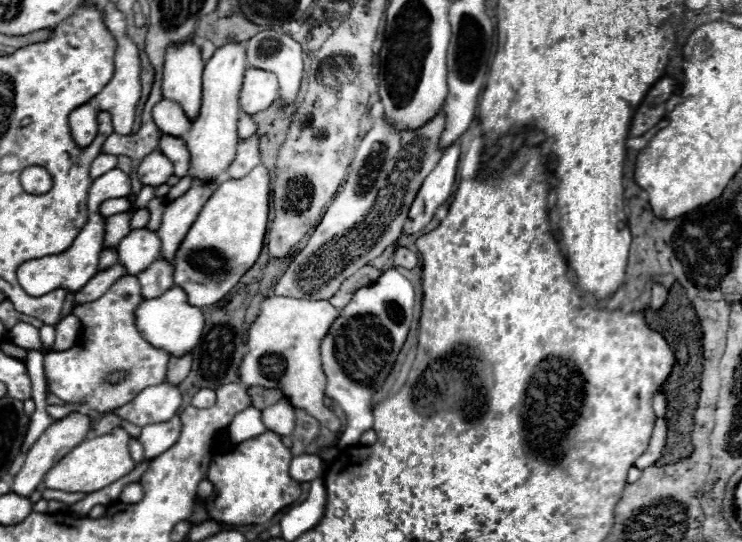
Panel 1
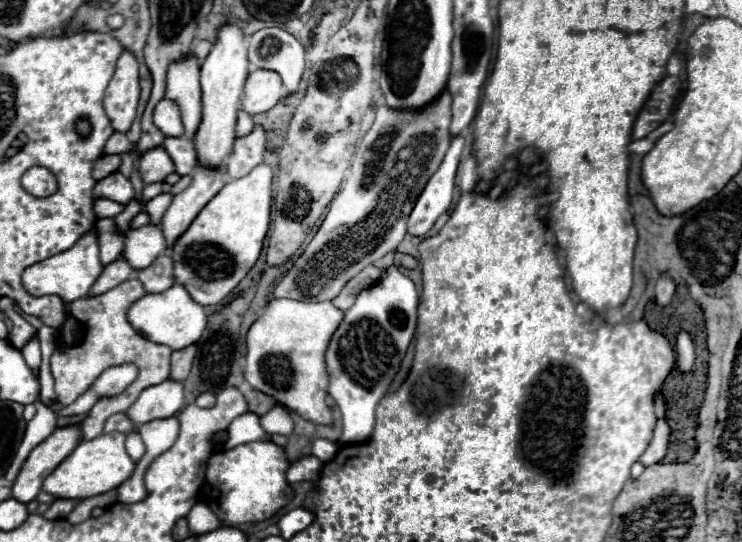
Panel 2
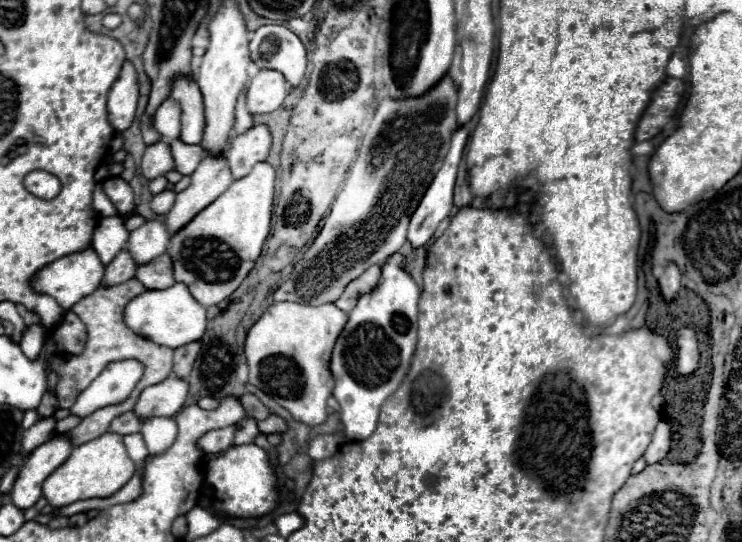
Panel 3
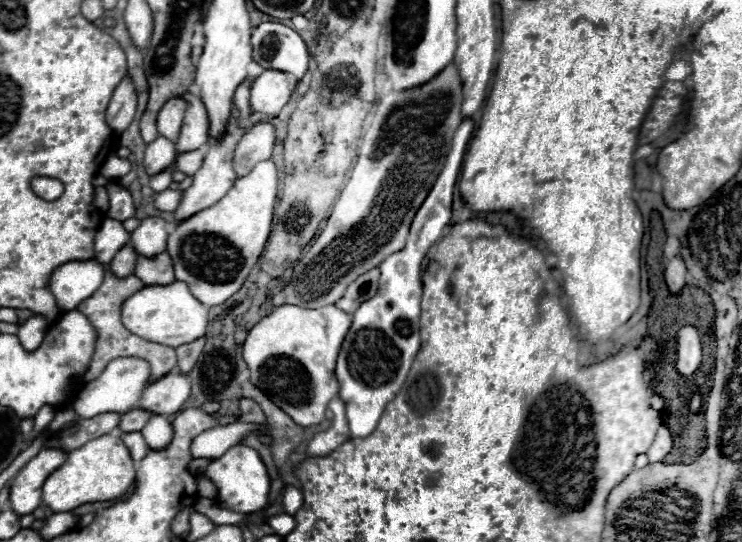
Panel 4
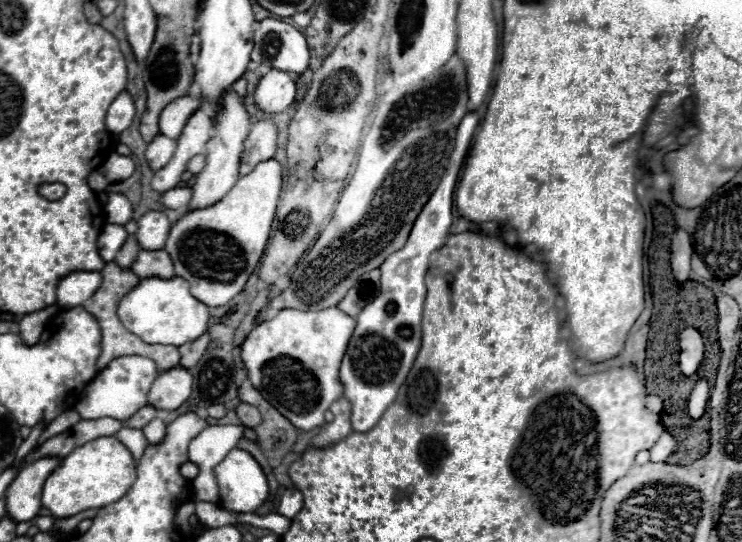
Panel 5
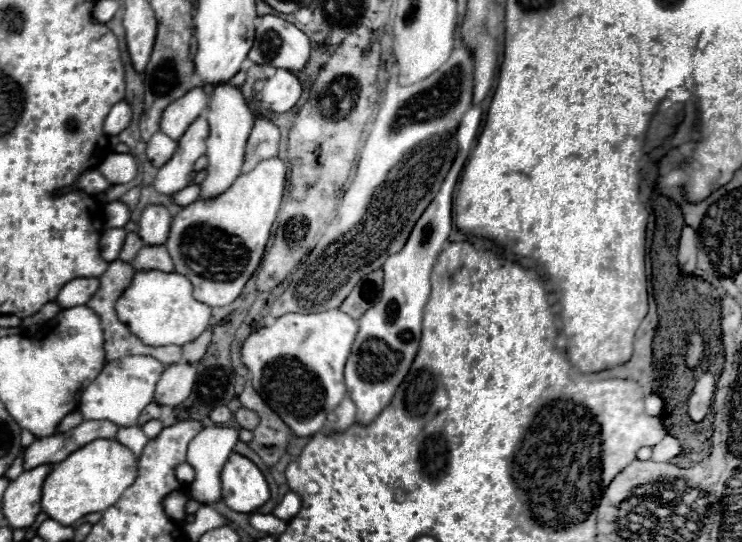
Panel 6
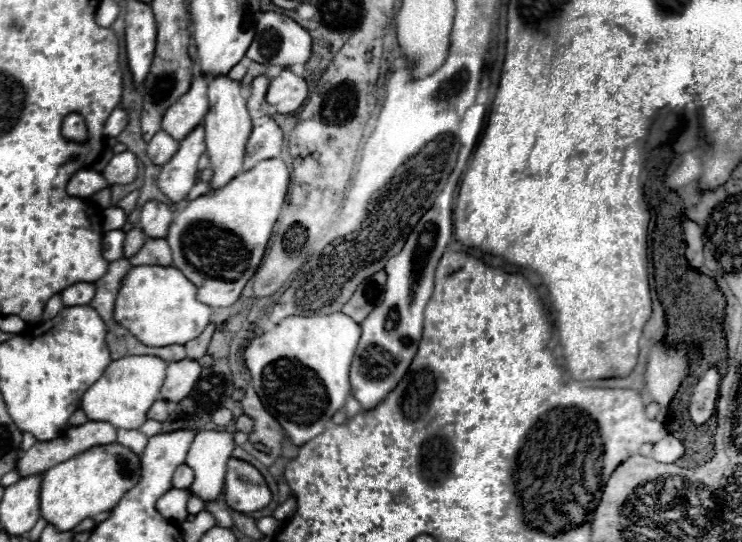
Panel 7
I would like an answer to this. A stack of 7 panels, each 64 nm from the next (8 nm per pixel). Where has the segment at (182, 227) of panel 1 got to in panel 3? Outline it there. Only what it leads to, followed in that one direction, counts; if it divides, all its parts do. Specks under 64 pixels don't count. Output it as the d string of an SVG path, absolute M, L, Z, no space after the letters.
M226 152L212 156L206 154L206 158L200 162L196 172L192 174L192 182L186 190L178 192L176 202L172 210L166 214L166 226L170 232L178 232L196 212L204 210L216 196L220 196L228 184L232 184L232 172L226 160Z

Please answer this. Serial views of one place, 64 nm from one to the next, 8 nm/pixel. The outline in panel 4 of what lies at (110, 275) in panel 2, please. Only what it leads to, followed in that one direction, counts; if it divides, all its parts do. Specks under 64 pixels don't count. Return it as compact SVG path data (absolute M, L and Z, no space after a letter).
M128 244L128 246L124 246L124 248L118 252L118 256L116 256L114 262L110 264L110 268L112 268L112 272L114 272L116 276L130 276L130 274L134 272L134 262L136 262L136 260L138 260L138 254L136 254L134 246Z

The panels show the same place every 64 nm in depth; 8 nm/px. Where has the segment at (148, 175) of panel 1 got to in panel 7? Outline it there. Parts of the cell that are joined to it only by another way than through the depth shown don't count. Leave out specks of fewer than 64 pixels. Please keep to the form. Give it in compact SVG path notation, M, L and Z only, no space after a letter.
M160 130L156 132L156 136L148 142L148 158L158 164L164 166L178 150L178 142L172 140L172 136L168 136L168 132Z

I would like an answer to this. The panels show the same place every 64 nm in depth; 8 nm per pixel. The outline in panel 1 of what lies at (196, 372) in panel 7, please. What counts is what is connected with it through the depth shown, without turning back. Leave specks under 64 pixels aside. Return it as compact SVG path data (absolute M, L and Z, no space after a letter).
M164 382L158 386L144 388L130 404L114 410L114 414L142 428L154 422L168 422L172 416L178 414L180 406L182 394L178 386Z

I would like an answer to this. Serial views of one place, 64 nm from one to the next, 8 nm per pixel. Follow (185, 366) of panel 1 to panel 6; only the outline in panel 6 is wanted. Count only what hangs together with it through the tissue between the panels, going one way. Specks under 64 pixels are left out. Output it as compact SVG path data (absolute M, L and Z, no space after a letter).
M208 328L206 332L202 332L202 334L200 334L200 338L198 338L198 340L184 344L184 346L182 346L184 362L196 364L196 362L204 356L204 352L206 352L206 348L208 348L208 344L210 344L210 338L212 338L212 330Z

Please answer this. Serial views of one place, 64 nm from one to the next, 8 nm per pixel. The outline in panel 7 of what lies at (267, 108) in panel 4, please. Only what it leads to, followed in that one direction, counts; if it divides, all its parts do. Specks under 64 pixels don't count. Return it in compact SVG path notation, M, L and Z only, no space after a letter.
M282 70L270 84L266 94L266 102L274 106L278 114L296 112L304 100L308 98L308 82L302 76L292 74L290 70Z

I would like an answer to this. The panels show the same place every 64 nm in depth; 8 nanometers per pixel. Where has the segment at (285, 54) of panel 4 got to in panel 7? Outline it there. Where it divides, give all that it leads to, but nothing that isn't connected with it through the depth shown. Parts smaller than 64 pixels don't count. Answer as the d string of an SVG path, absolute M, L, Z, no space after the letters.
M262 12L256 24L256 36L246 52L246 56L260 64L276 64L276 66L292 66L306 64L312 54L312 36L292 18L278 12Z

